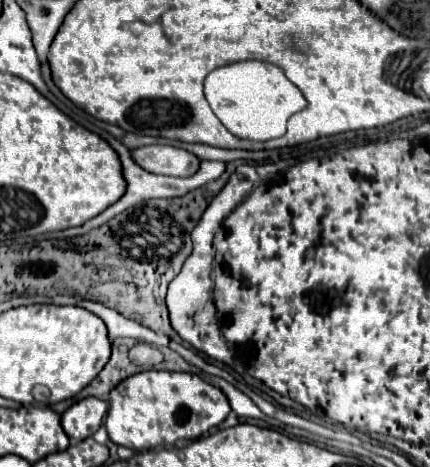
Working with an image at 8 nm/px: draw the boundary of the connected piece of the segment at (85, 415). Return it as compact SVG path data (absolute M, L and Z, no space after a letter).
M83 398L61 416L61 426L69 438L85 440L99 430L105 414L107 414L107 402L99 398Z

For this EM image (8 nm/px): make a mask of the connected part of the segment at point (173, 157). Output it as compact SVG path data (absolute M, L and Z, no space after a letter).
M153 144L133 150L135 162L153 174L165 176L191 176L199 170L199 158L193 152L187 152L169 144Z

